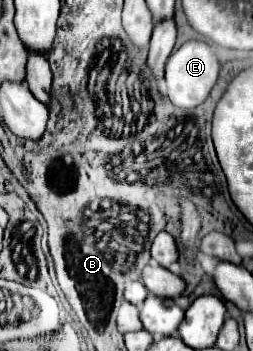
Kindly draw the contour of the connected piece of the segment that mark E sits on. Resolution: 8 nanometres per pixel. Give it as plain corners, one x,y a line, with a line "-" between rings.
200,40
184,42
176,52
170,54
170,58
166,62
166,68
164,68
168,98
178,108
196,108
196,106
200,106
208,98
212,86
216,84
218,70
220,70
220,62
218,62
216,54
212,52
210,44
200,42

